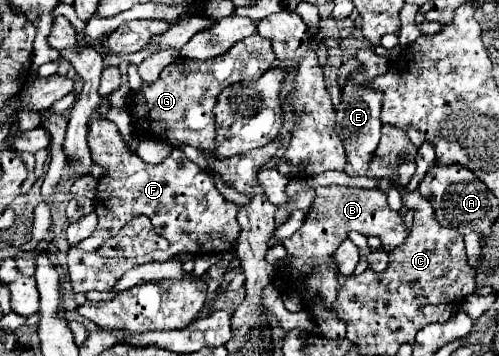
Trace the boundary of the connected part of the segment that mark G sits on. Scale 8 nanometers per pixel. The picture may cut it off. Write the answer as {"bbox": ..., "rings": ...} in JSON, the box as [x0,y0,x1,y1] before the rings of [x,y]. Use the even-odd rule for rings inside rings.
{"bbox":[127,33,275,151],"rings":[[[257,33],[251,35],[249,39],[237,41],[229,51],[225,51],[225,55],[217,59],[199,61],[199,59],[179,57],[161,71],[155,83],[143,85],[139,93],[133,93],[129,97],[127,113],[131,115],[131,125],[133,129],[143,131],[145,135],[149,133],[159,141],[169,141],[169,143],[179,141],[191,147],[213,151],[213,135],[215,135],[213,107],[217,95],[231,83],[257,79],[261,73],[273,67],[273,61],[275,53],[271,41],[263,39]]]}

